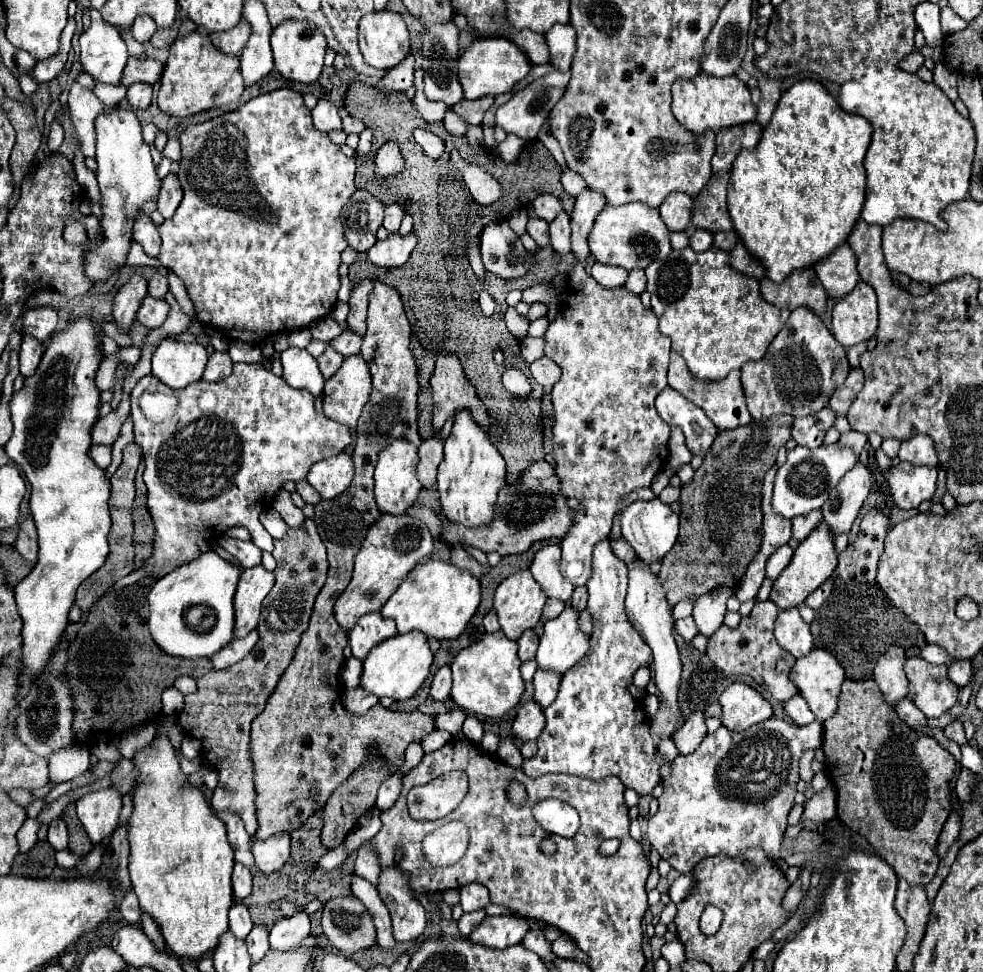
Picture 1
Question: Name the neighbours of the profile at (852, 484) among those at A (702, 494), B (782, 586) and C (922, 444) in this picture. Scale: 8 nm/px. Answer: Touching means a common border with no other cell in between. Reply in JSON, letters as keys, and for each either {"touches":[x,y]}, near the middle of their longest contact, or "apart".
{"A":"apart","B":{"touches":[828,528]},"C":"apart"}

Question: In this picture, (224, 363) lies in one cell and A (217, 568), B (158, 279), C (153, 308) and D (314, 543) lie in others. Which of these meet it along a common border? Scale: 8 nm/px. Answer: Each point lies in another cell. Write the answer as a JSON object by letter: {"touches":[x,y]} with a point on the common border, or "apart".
{"A":"apart","B":"apart","C":"apart","D":"apart"}

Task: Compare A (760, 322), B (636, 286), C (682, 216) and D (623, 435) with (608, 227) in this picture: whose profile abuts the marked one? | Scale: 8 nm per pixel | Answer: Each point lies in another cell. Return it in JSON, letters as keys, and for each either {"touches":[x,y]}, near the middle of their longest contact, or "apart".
{"A":{"touches":[659,259]},"B":{"touches":[636,268]},"C":{"touches":[663,220]},"D":{"touches":[592,229]}}

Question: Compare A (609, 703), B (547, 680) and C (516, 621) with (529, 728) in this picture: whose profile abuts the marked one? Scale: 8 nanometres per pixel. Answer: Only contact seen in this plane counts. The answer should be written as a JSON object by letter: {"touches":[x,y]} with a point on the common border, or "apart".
{"A":{"touches":[544,725]},"B":{"touches":[538,704]},"C":"apart"}

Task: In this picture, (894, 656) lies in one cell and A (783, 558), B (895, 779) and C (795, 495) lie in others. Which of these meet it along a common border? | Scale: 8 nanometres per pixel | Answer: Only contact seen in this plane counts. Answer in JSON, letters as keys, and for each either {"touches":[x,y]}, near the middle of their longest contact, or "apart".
{"A":"apart","B":{"touches":[882,693]},"C":"apart"}

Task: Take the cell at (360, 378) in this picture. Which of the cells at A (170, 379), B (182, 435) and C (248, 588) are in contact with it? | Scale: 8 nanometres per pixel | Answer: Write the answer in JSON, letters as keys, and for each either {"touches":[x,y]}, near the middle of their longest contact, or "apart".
{"A":"apart","B":{"touches":[339,422]},"C":"apart"}

